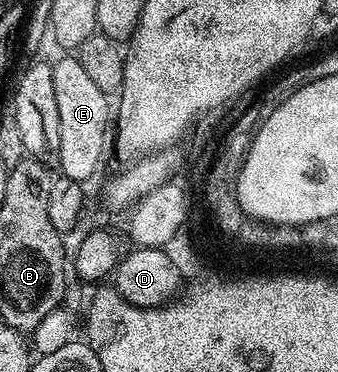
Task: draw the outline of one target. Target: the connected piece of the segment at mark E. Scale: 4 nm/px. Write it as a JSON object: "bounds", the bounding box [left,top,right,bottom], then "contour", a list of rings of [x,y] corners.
{"bounds":[52,54,110,182],"contour":[[[64,54],[60,61],[52,64],[54,74],[54,99],[58,101],[58,150],[56,160],[60,169],[59,175],[74,178],[81,182],[88,179],[100,168],[100,159],[104,156],[104,147],[110,144],[110,104],[109,93],[98,90],[97,84],[86,75],[79,58],[72,54]]]}

